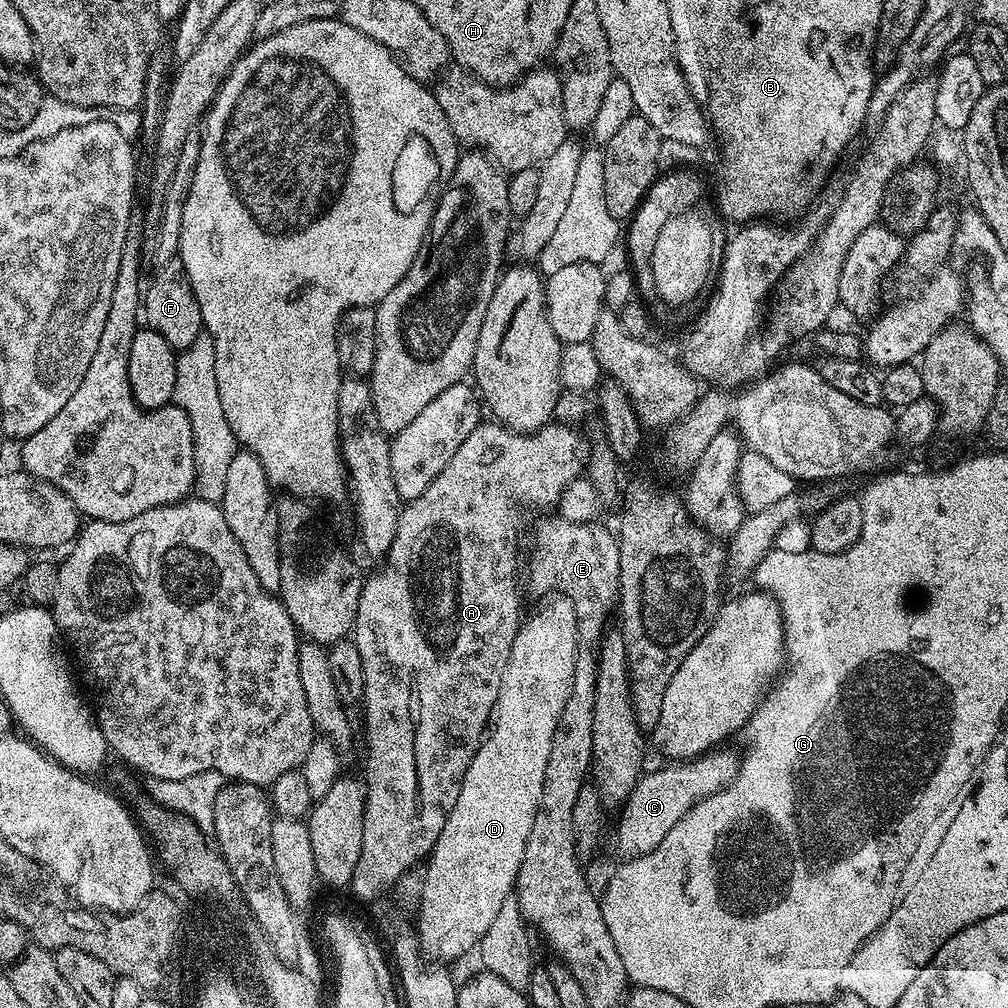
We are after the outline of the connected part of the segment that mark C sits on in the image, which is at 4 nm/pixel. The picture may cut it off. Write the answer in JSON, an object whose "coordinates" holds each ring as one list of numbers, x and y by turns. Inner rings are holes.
{"coordinates":[[713,750,705,752,703,756,697,756,687,762,668,762,665,768,660,768,657,772,645,771,640,780,634,786,634,790,628,795,628,800,619,809,620,821,616,824,616,848,624,855,624,858,635,858,650,854,678,826,678,822,691,810,692,805,704,800,710,794,720,792,736,777,740,771,741,757,732,752,720,752,724,750]]}

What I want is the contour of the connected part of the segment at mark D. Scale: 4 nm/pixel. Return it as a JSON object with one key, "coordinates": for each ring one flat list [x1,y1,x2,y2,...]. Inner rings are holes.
{"coordinates":[[548,598,532,617,525,619,516,632,514,646,510,650,510,658,506,662,506,670,502,674,502,686,498,690,496,705,492,711,490,727,480,741,480,749,474,754,466,774,462,778,462,786,458,790,458,802,454,802,454,810,446,818,446,826,442,826,442,834,438,834,438,842,432,847,432,855,426,861,426,884,423,887,418,915,415,917,414,931,420,938,420,951,432,962,449,962,464,956,475,949,480,940,490,930,498,910,502,910,502,902,513,895,516,887,516,875,522,866,522,858,526,854,526,842,530,838,530,830,534,826,534,818,538,814,538,806,542,802,542,786,546,782,546,764,550,758,550,746,554,742,554,730,558,730,558,718,562,718,562,710,566,706,566,698,570,698,574,686,574,668,576,656,580,653,580,635,578,634,578,618,570,601,563,598]]}

